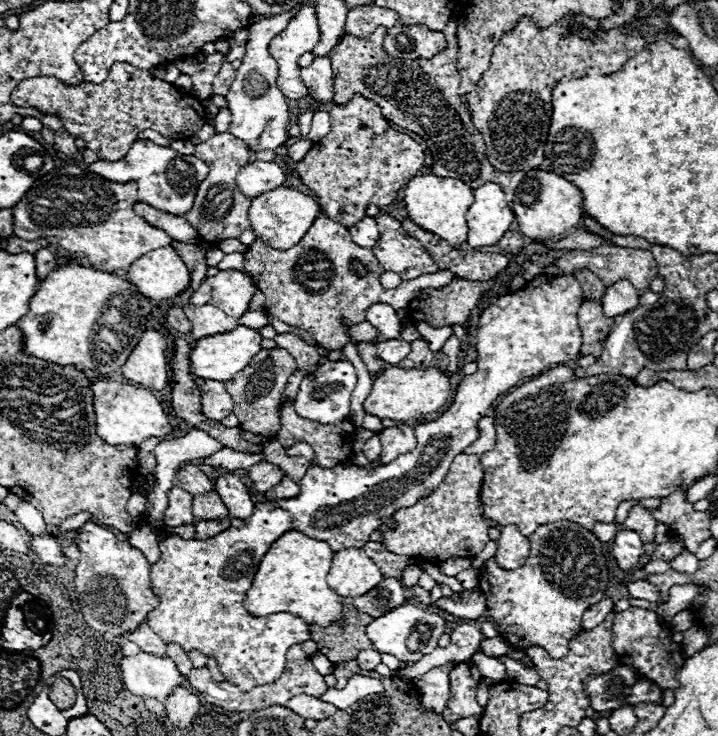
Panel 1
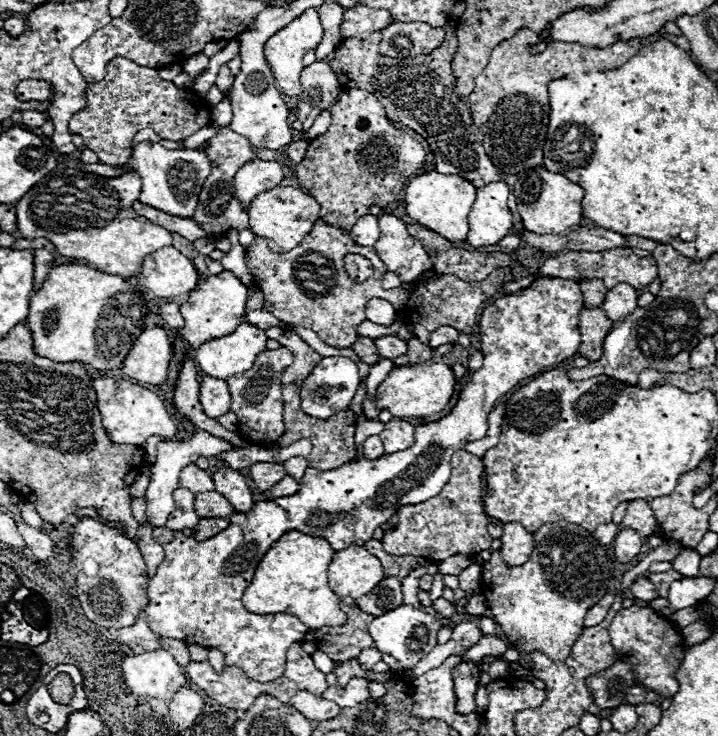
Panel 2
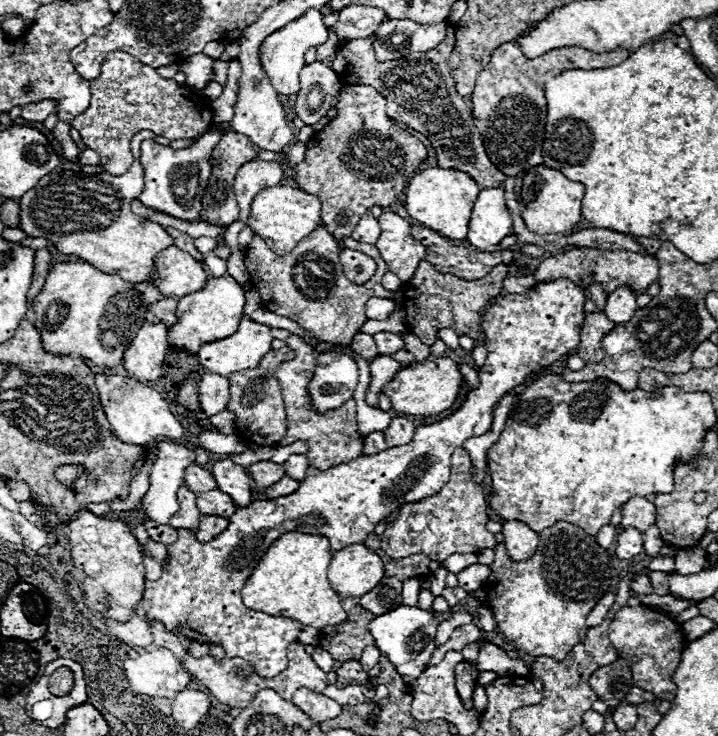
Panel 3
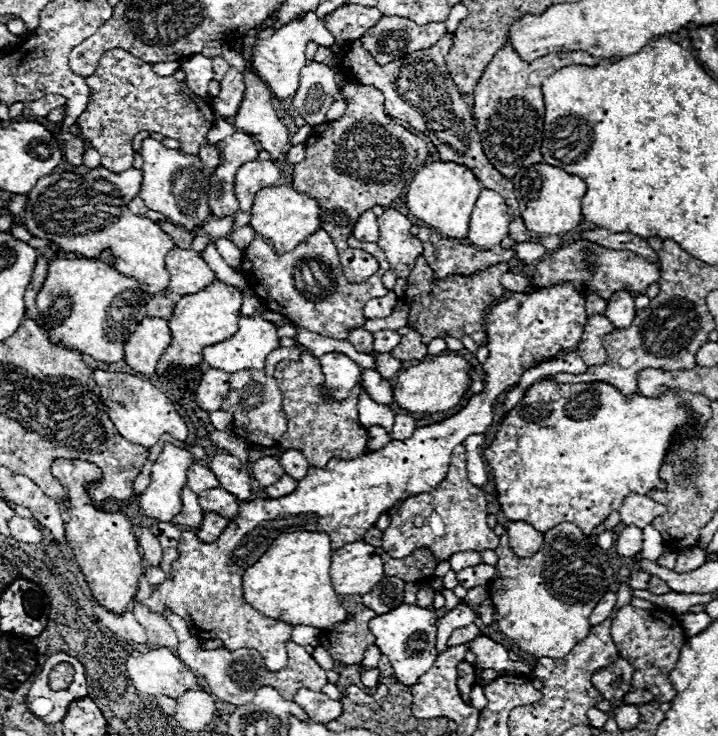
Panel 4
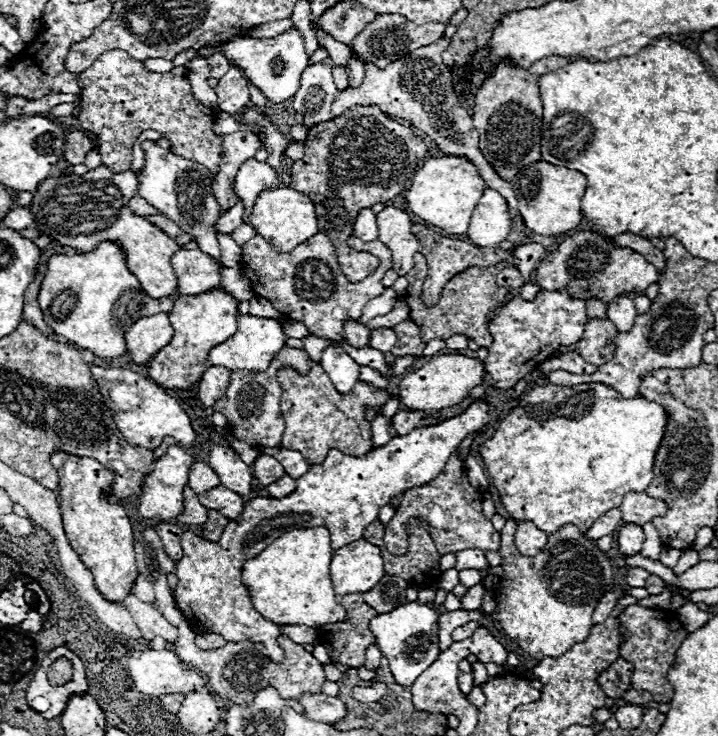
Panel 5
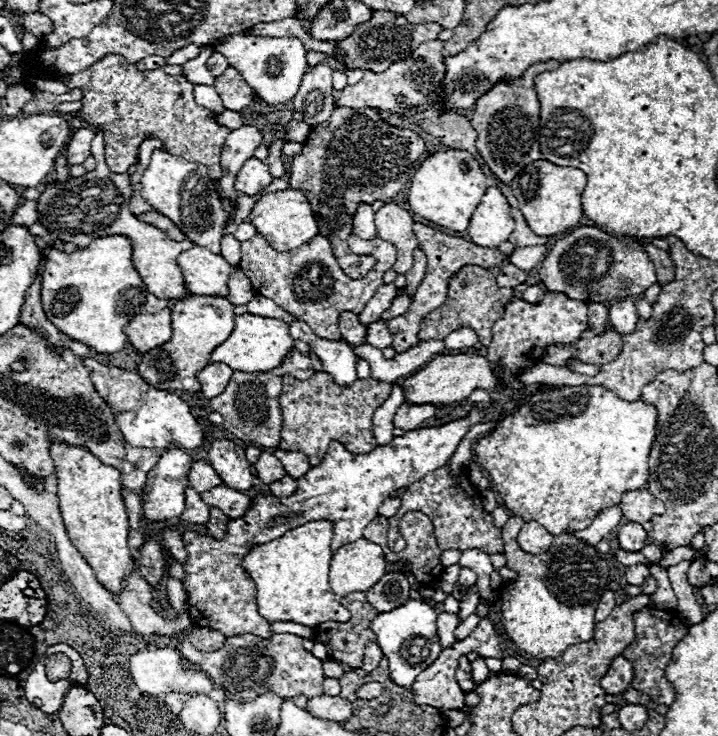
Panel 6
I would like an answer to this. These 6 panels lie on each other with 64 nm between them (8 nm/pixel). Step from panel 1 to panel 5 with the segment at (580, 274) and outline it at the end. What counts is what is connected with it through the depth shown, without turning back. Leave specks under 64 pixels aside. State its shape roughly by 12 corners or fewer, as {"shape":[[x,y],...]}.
{"shape":[[596,298],[586,300],[590,318],[606,318],[606,304]]}

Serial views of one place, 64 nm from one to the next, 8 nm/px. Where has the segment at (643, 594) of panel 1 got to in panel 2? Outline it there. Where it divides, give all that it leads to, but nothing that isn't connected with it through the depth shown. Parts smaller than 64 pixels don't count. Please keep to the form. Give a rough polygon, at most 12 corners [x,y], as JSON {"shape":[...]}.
{"shape":[[646,578],[630,586],[638,600],[658,598],[654,584]]}

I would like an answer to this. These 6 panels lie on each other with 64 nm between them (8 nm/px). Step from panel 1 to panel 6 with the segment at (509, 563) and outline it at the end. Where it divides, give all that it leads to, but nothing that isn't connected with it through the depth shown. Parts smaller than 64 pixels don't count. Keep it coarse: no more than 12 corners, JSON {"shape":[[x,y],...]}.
{"shape":[[524,522],[518,544],[528,554],[542,554],[554,536],[540,524]]}

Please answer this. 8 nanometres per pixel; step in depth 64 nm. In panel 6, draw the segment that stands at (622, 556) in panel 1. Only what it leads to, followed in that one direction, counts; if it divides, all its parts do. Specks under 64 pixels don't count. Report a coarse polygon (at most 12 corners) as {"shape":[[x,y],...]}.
{"shape":[[624,524],[618,544],[626,552],[640,552],[646,530],[640,524]]}

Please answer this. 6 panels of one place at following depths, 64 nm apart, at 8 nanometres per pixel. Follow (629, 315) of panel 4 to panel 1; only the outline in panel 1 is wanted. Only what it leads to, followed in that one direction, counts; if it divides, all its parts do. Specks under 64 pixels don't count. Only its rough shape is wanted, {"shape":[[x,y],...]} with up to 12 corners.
{"shape":[[628,280],[606,288],[602,308],[608,318],[634,310],[638,290]]}

